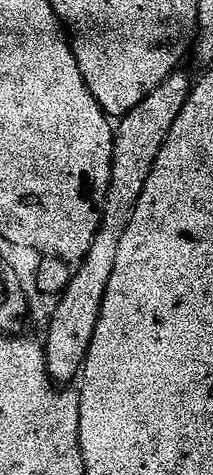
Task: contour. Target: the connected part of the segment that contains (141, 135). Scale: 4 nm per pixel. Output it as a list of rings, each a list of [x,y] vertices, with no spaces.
[[[180,75],[166,77],[158,90],[146,94],[146,98],[142,98],[142,102],[134,106],[134,110],[119,117],[115,125],[112,177],[104,199],[104,216],[100,220],[100,229],[94,238],[94,246],[90,246],[90,250],[73,271],[70,286],[66,286],[66,290],[55,301],[57,304],[52,312],[52,321],[48,324],[48,337],[43,337],[42,340],[48,376],[57,385],[63,386],[72,379],[73,383],[78,374],[83,373],[86,354],[98,326],[106,286],[110,282],[110,274],[114,274],[118,242],[122,242],[122,234],[126,226],[130,226],[134,206],[138,206],[138,198],[142,198],[142,186],[146,186],[146,178],[150,170],[154,170],[154,162],[158,158],[160,147],[170,134],[170,126],[174,126],[182,106],[186,106],[192,93],[193,77]]]

